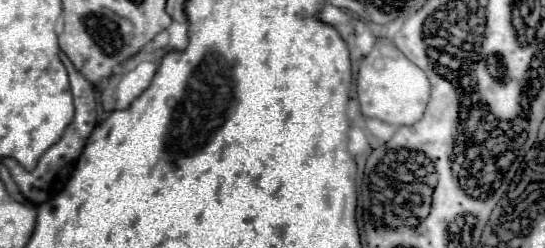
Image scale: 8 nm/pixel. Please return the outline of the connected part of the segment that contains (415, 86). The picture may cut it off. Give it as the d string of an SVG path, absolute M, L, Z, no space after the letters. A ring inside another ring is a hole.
M379 39L373 53L369 53L357 73L357 95L365 117L385 121L389 125L413 125L427 107L431 85L427 75L411 63L389 39Z

